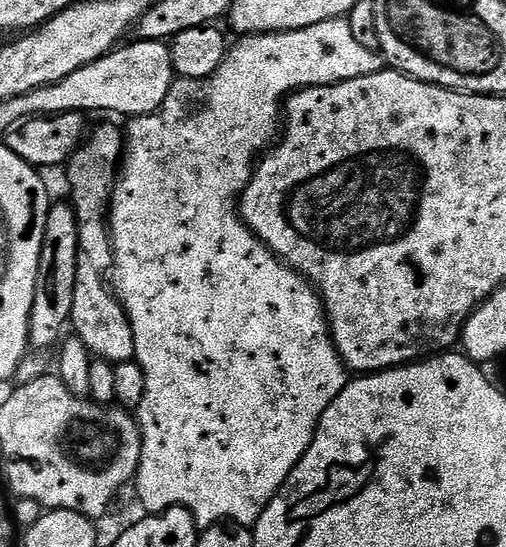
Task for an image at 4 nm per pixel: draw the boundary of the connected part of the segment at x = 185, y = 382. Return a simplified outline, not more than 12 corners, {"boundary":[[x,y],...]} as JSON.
{"boundary":[[248,34],[127,121],[110,284],[145,513],[255,525],[350,379],[240,217],[289,94],[382,72]]}

